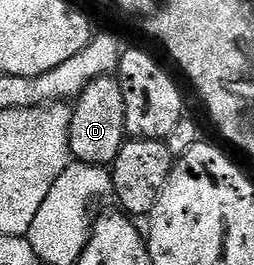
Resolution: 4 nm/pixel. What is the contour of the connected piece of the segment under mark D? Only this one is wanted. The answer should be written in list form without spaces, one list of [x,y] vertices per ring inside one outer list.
[[[114,75],[97,77],[73,100],[69,126],[71,155],[80,164],[110,166],[115,163],[117,154],[127,139],[125,98],[121,94],[119,81]]]

